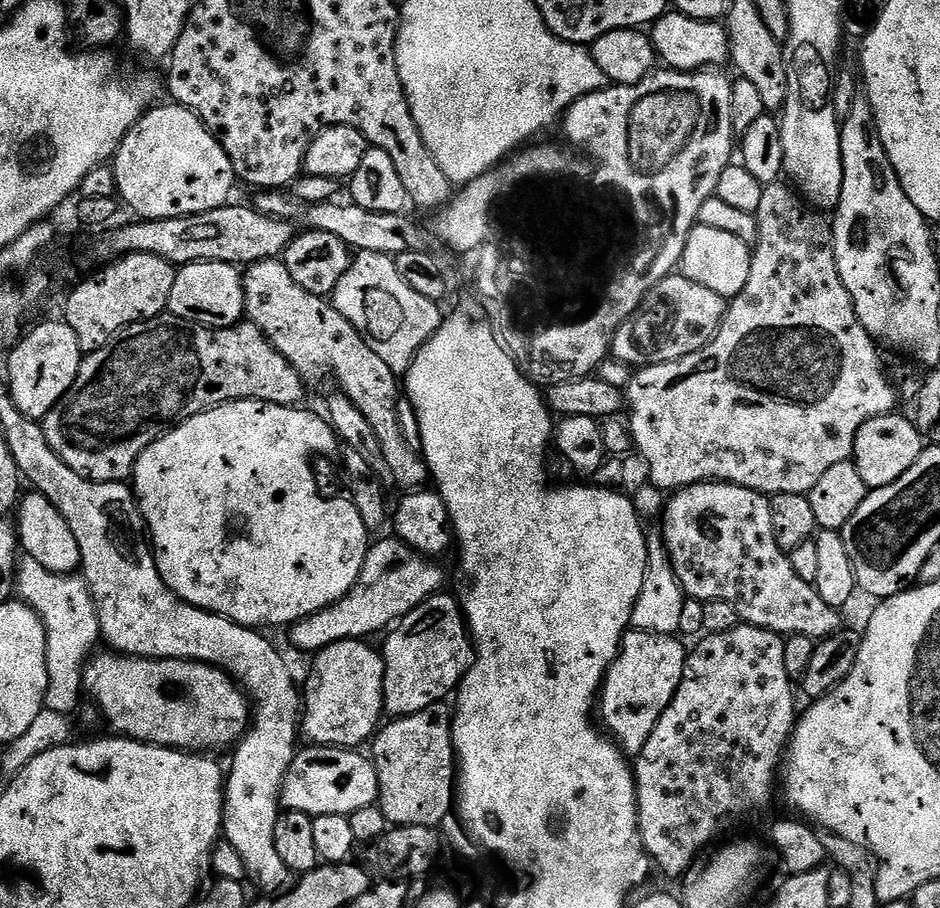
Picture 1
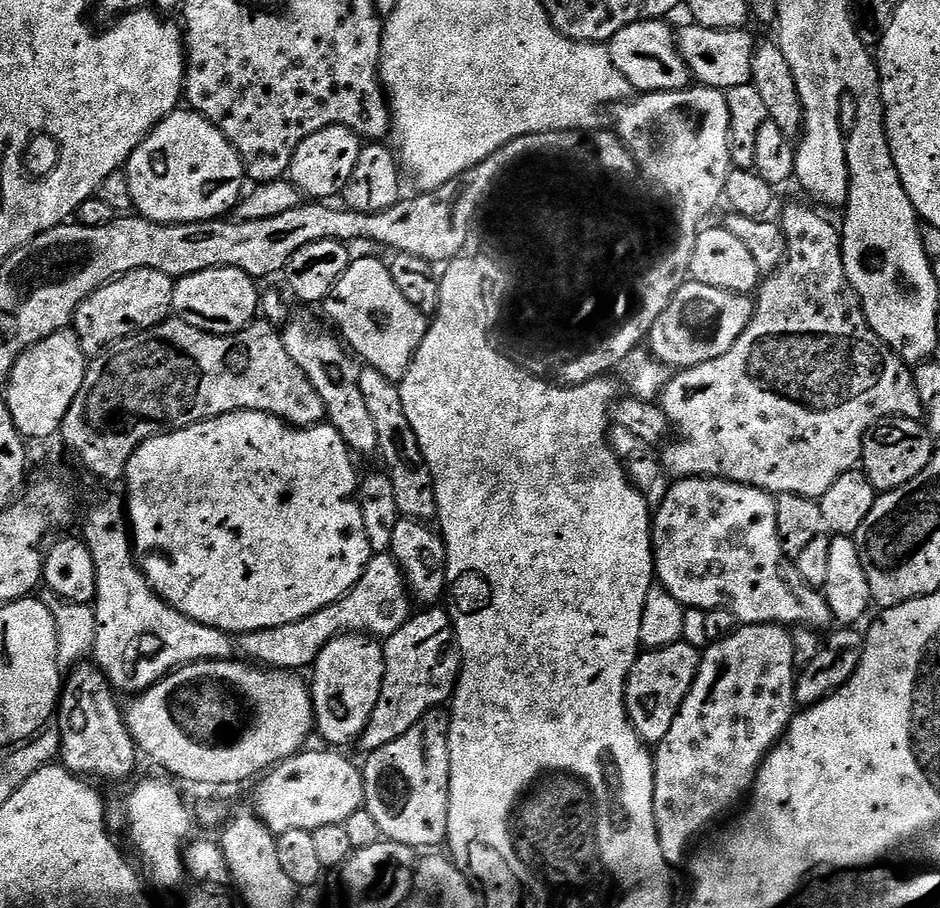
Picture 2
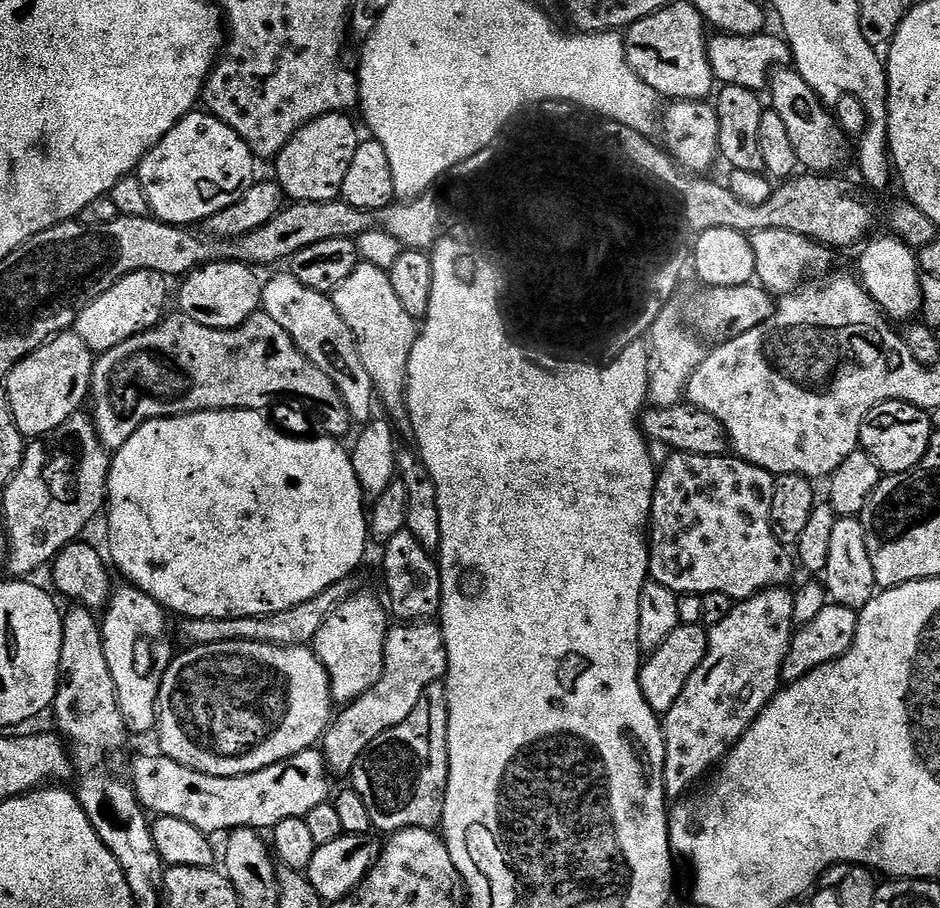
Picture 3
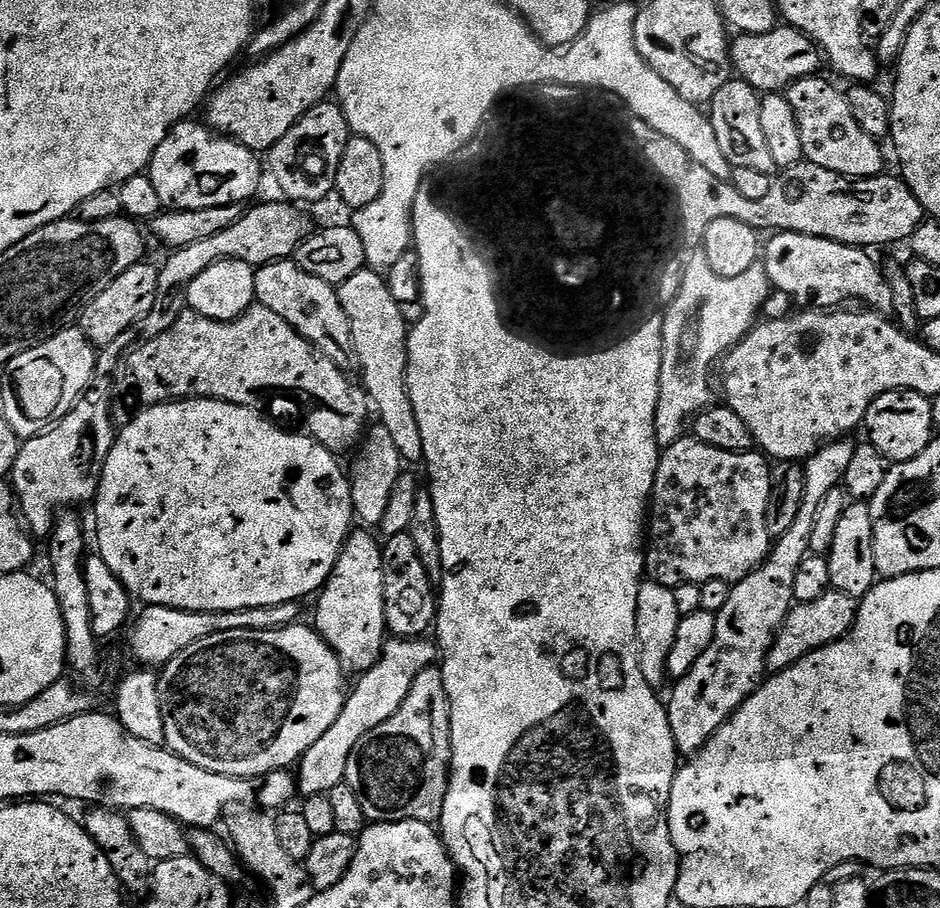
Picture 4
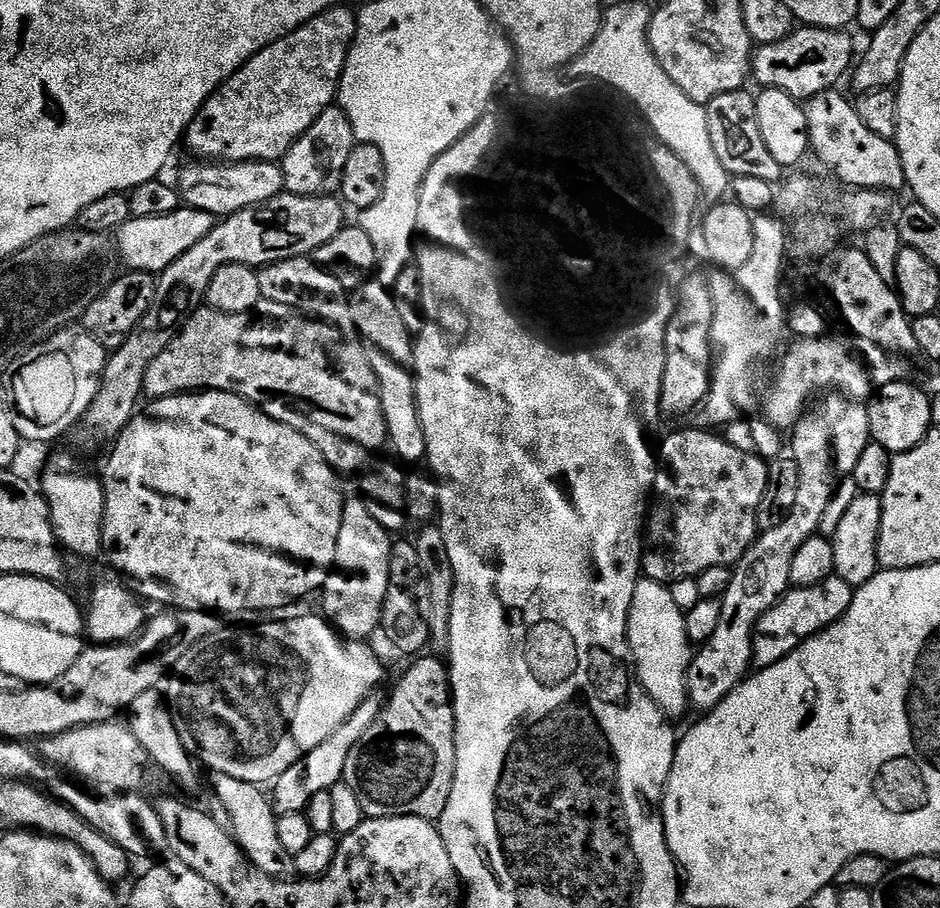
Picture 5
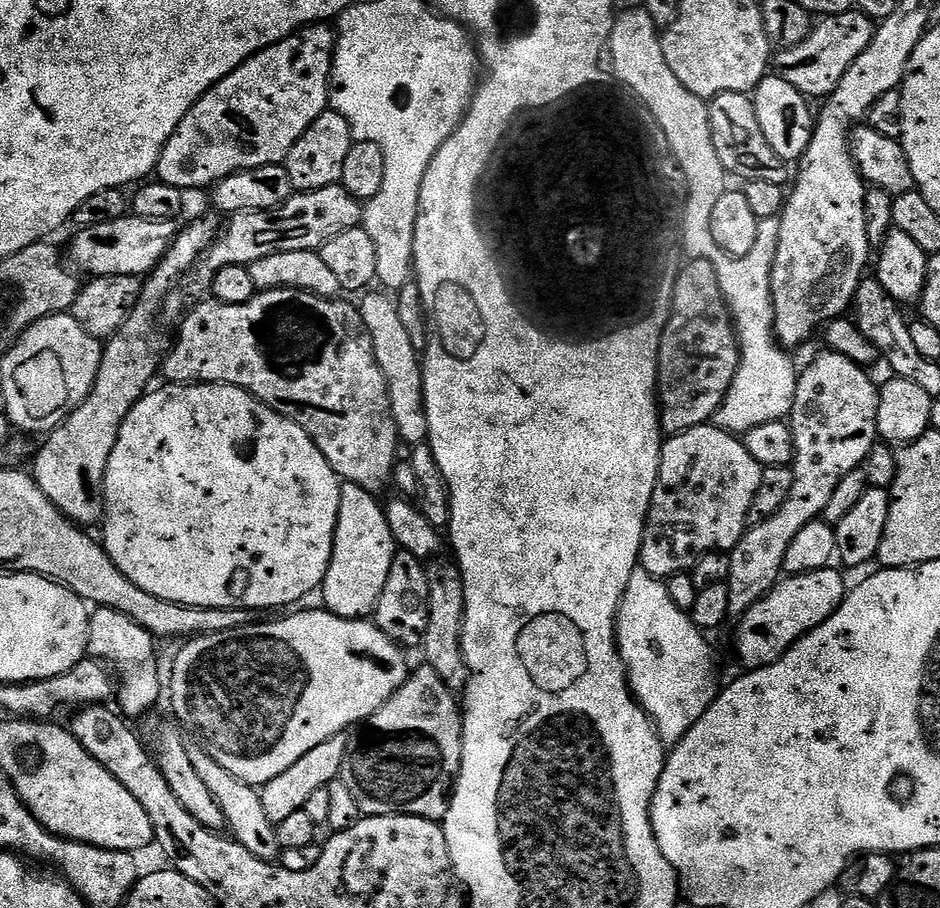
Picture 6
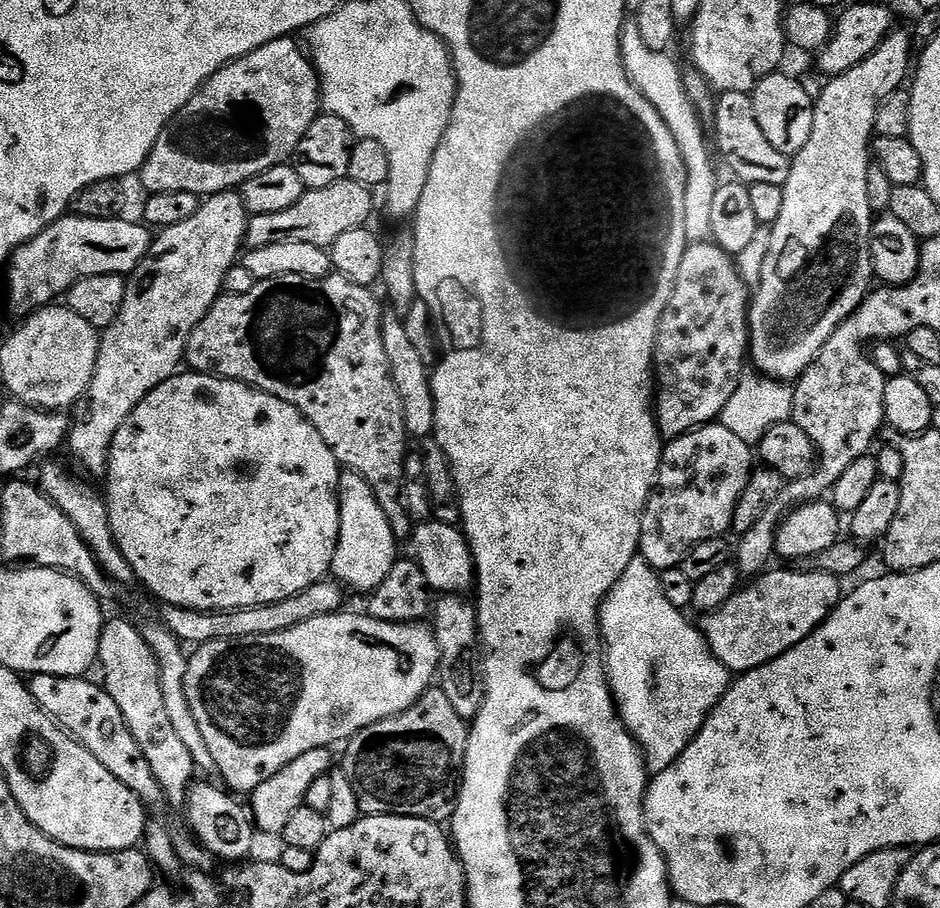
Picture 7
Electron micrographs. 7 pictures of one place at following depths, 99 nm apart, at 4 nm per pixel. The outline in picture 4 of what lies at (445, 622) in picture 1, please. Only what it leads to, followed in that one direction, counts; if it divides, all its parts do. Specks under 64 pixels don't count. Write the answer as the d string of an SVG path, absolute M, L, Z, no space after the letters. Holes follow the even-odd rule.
M392 638L384 645L384 651L380 654L380 661L373 668L368 669L359 677L356 689L347 693L342 714L306 750L306 754L298 761L298 792L301 797L323 796L334 786L344 783L346 774L346 762L350 762L350 754L370 730L382 726L386 718L390 718L406 702L406 694L410 694L410 686L414 686L414 678L422 674L422 670L433 667L438 660L438 648L431 639L417 638L414 640L401 640Z

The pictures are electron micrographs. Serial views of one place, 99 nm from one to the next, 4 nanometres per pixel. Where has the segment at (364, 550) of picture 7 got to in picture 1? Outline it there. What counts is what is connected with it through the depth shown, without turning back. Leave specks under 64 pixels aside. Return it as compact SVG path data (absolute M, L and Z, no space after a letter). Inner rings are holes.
M349 639L327 645L313 660L308 685L302 688L303 739L326 748L356 750L367 745L381 727L380 716L385 715L383 655L363 639Z

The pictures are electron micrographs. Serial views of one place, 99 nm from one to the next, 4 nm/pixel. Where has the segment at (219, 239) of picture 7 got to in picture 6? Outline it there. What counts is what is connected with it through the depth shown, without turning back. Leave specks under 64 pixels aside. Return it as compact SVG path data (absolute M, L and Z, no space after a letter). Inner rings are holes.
M196 220L193 224L181 227L166 254L156 268L147 276L143 277L140 286L140 297L130 318L118 330L118 334L112 337L103 345L100 354L100 365L94 386L90 394L82 403L67 416L65 420L52 432L47 433L44 445L40 453L31 461L30 474L36 480L36 485L50 498L50 502L61 512L66 519L71 520L77 526L89 526L88 524L99 525L104 519L104 479L106 478L106 462L110 462L110 454L114 454L114 442L118 442L118 434L126 414L140 399L149 391L151 382L162 368L162 361L166 355L166 343L160 328L156 325L156 315L164 304L164 299L177 288L187 277L188 273L200 263L201 256L207 252L209 246L216 241L218 235L218 224L212 220Z

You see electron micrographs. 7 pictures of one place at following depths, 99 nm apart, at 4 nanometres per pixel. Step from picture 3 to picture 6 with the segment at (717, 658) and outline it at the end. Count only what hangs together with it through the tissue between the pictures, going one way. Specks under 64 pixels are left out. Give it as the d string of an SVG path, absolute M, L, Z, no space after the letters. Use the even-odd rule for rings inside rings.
M827 350L821 353L821 356L814 357L805 368L803 365L796 377L796 393L790 417L796 447L796 454L790 465L794 474L794 486L790 489L790 495L786 497L786 502L782 502L782 507L777 512L770 514L770 518L756 520L729 555L730 572L726 581L730 590L729 617L739 618L778 583L784 572L784 559L786 550L790 550L790 542L794 542L802 526L823 517L838 482L842 482L846 474L861 467L872 447L878 443L876 419L880 401L879 387L875 383L872 385L871 378L864 373L867 371L861 365L850 362L850 358Z

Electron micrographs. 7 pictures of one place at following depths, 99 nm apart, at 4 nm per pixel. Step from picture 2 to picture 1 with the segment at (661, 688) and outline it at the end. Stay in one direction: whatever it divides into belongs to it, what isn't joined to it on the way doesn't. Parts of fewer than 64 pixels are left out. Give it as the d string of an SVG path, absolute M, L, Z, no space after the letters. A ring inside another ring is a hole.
M629 631L620 644L620 652L616 655L616 661L609 666L607 674L604 675L604 683L598 693L598 716L600 712L601 718L604 719L603 727L625 753L639 754L644 749L650 734L654 734L662 714L670 706L670 702L682 682L690 652L687 647L684 649L679 642L681 643L672 634Z

